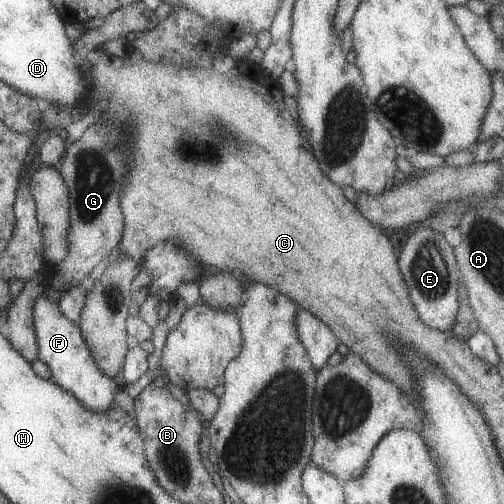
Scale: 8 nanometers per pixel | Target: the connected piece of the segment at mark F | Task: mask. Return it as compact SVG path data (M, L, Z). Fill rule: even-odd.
M44 291L35 300L35 304L31 308L34 334L38 346L37 356L49 366L51 380L57 386L63 388L63 390L67 390L73 394L81 402L81 406L85 406L91 412L105 412L107 408L111 408L115 404L113 396L115 396L120 387L115 384L113 378L105 376L97 368L89 352L89 348L87 348L87 344L83 340L79 327L76 323L65 318L64 314L61 314L57 303L55 300L49 300L45 296Z

